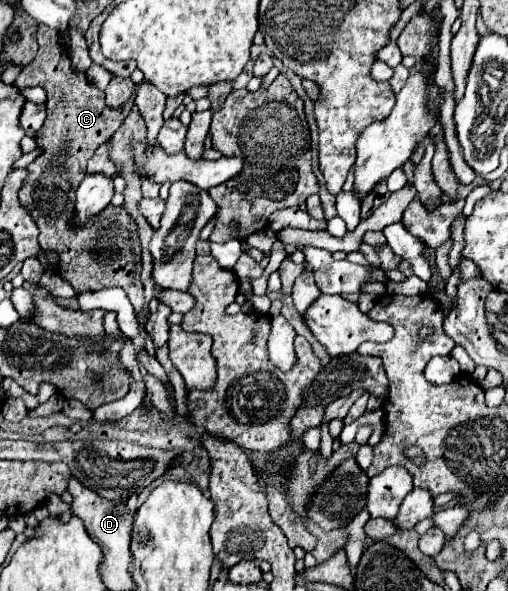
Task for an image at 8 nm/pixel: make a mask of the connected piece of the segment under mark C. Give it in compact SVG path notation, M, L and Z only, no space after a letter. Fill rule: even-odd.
M38 25L38 53L30 65L26 65L16 77L16 87L44 87L48 99L46 123L36 133L36 147L42 151L30 165L26 165L28 177L24 181L24 207L40 229L38 243L42 249L54 251L60 257L56 271L66 279L76 293L100 291L106 287L120 287L128 295L136 313L142 313L144 291L140 283L140 239L136 235L134 219L122 207L106 207L98 217L92 217L82 229L70 225L74 211L76 189L84 179L86 163L100 145L110 139L130 113L134 101L126 105L108 107L104 91L94 87L86 75L72 67L70 55L64 43L60 43L60 31L46 25Z

